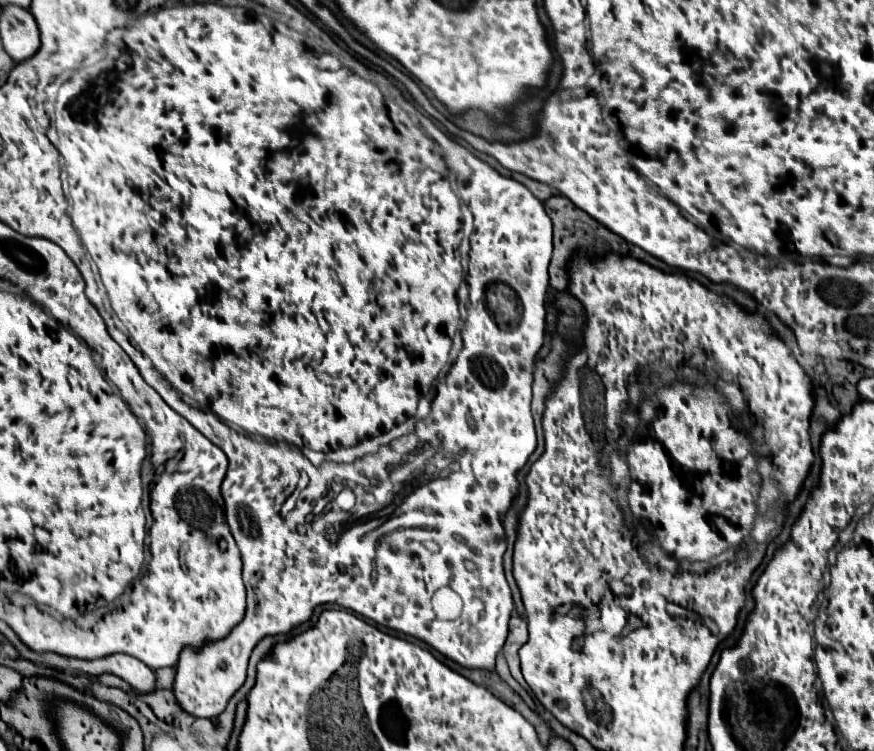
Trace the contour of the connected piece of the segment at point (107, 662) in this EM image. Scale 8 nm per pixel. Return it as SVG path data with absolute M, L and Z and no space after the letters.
M36 654L32 656L32 662L40 666L50 666L62 672L82 672L90 676L100 676L104 672L116 674L122 680L126 680L136 694L150 694L156 690L156 674L150 668L146 668L146 664L142 664L140 660L134 660L132 656L114 654L114 656L88 662L88 660L62 658L58 654Z

